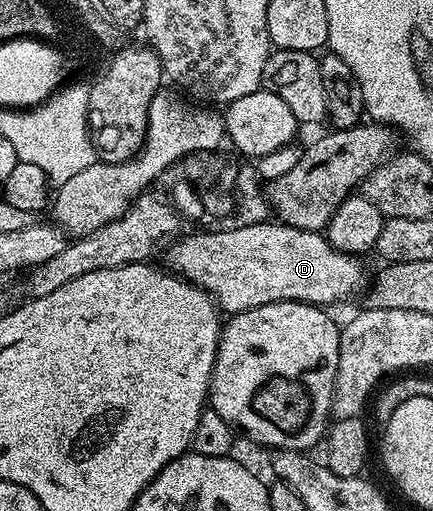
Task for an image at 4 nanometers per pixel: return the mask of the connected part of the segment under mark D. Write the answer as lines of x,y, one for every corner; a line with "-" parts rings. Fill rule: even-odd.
275,219
235,231
215,227
212,233
182,237
171,243
176,245
166,246
166,268
210,293
216,306
227,315
278,301
304,301
307,305
332,307
354,293
362,294
369,281
369,273
367,277
359,262
362,260
337,251
322,232
305,231

